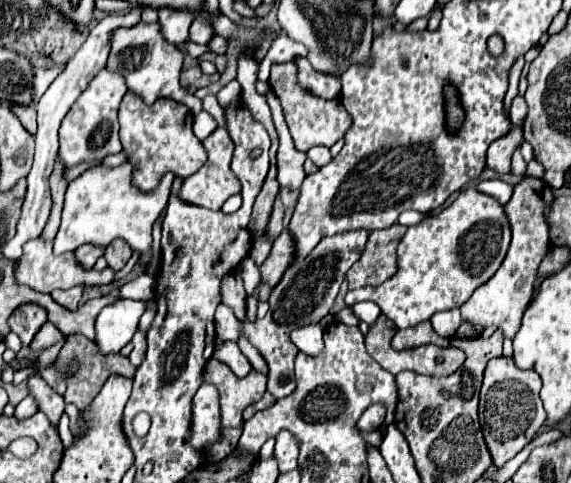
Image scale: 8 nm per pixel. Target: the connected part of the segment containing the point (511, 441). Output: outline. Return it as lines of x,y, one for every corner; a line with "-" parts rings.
499,357
489,361
481,385
479,421
495,465
501,467
513,459
545,423
545,409
539,391
541,381
533,369
517,369
513,357

